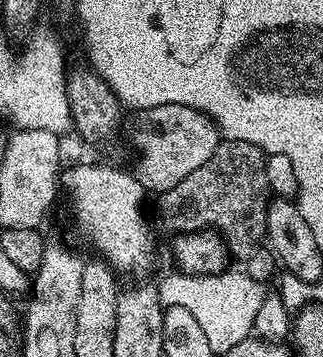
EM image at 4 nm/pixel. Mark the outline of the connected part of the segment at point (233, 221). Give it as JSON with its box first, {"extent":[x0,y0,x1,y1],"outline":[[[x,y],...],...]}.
{"extent":[160,140,270,259],"outline":[[[221,140],[220,146],[197,167],[193,173],[186,175],[178,187],[170,187],[160,198],[160,217],[164,225],[169,229],[169,234],[179,235],[181,233],[196,233],[200,229],[215,229],[221,234],[224,241],[229,244],[232,257],[247,259],[256,249],[261,248],[268,232],[268,203],[270,190],[266,177],[268,158],[264,150],[254,143],[245,141]]]}

